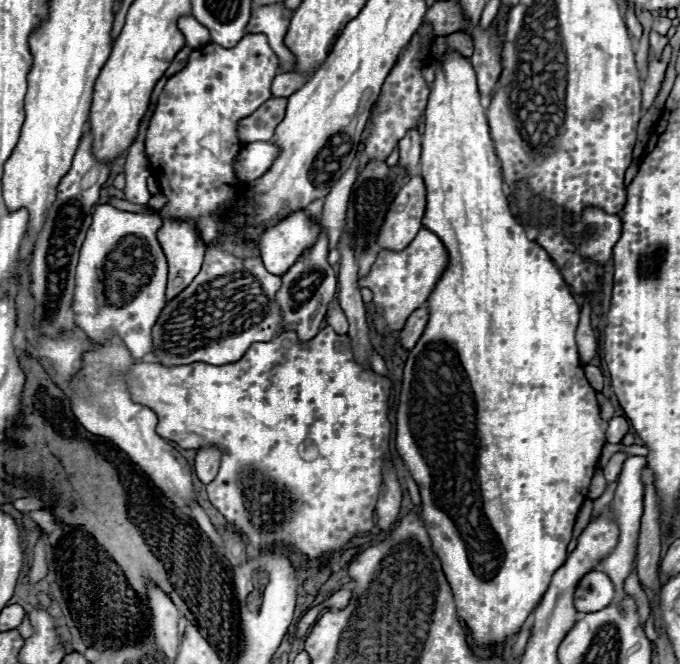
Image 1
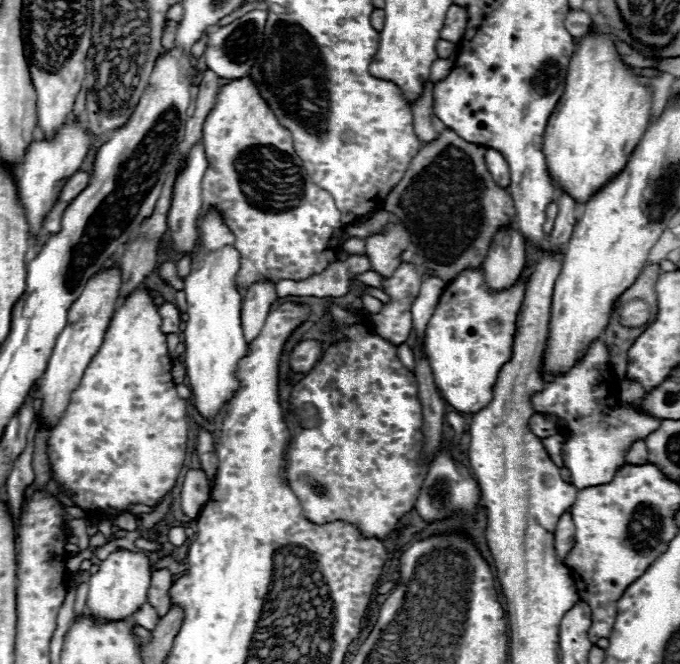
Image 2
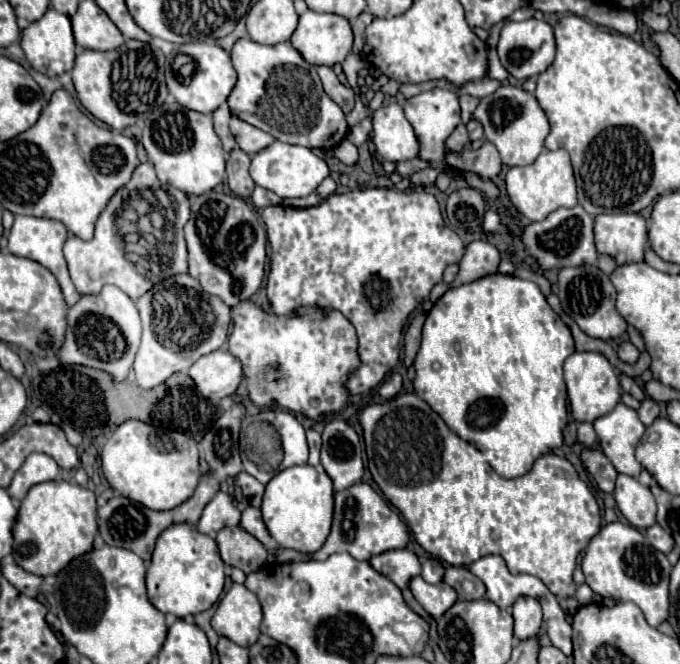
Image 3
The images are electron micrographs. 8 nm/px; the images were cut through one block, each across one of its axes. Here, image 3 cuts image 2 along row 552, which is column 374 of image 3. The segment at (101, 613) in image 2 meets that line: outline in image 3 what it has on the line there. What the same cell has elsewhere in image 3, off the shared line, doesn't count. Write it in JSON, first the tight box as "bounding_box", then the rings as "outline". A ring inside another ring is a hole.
{"bounding_box":[372,102,418,162],"outline":[[[390,102],[372,112],[372,142],[378,154],[390,162],[402,162],[416,158],[418,142],[412,134],[412,126],[404,118],[400,104]]]}

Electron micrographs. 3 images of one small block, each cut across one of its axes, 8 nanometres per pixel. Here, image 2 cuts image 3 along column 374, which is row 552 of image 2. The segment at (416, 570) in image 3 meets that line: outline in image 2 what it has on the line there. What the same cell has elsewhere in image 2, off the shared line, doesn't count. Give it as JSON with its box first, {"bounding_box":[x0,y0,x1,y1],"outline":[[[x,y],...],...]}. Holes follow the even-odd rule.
{"bounding_box":[554,512,574,564],"outline":[[[566,512],[560,516],[558,520],[558,526],[556,526],[556,540],[554,540],[554,546],[556,546],[556,552],[558,552],[558,558],[562,560],[562,564],[566,564],[566,556],[570,554],[570,548],[574,546],[574,522],[572,522],[572,516]]]}

